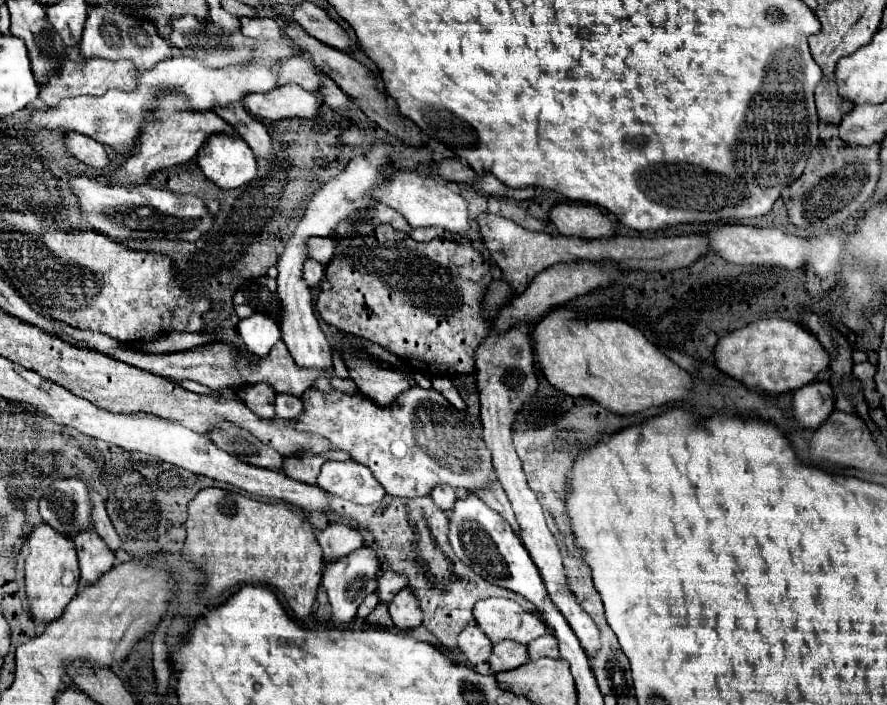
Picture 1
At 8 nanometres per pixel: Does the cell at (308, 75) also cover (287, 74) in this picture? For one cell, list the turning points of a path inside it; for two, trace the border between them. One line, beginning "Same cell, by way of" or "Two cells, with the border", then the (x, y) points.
Same cell, by way of (298, 73)

